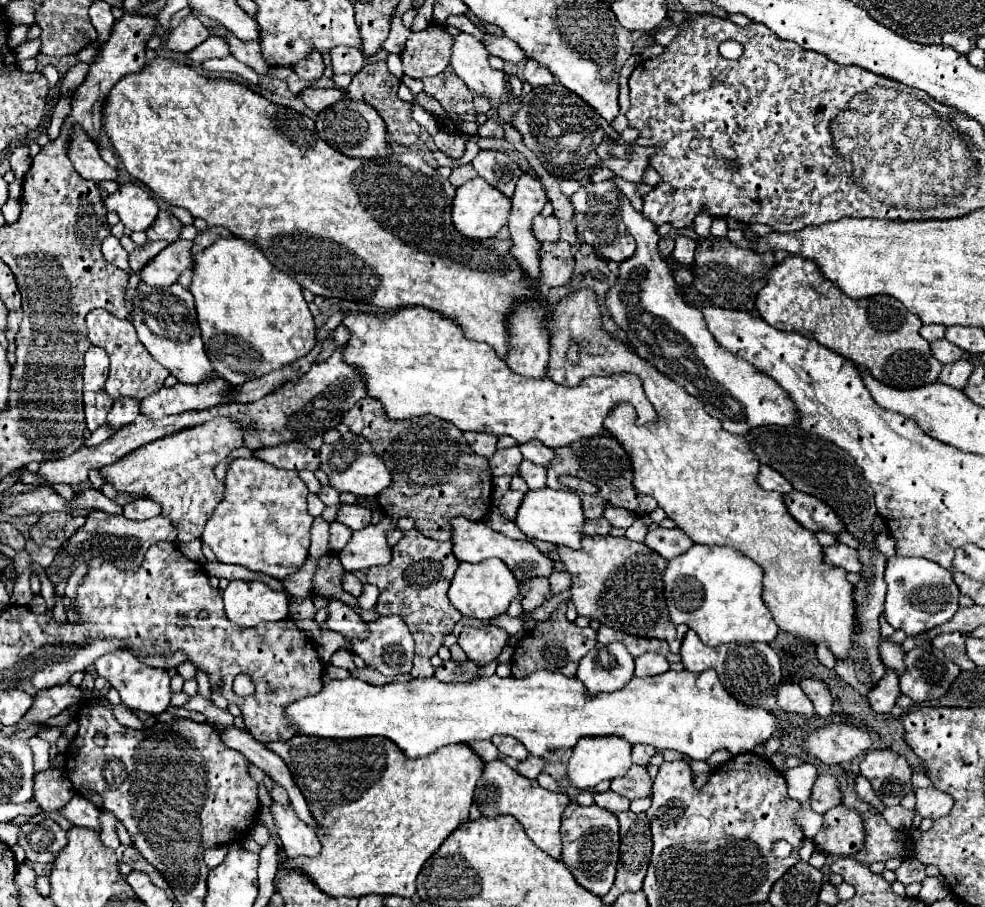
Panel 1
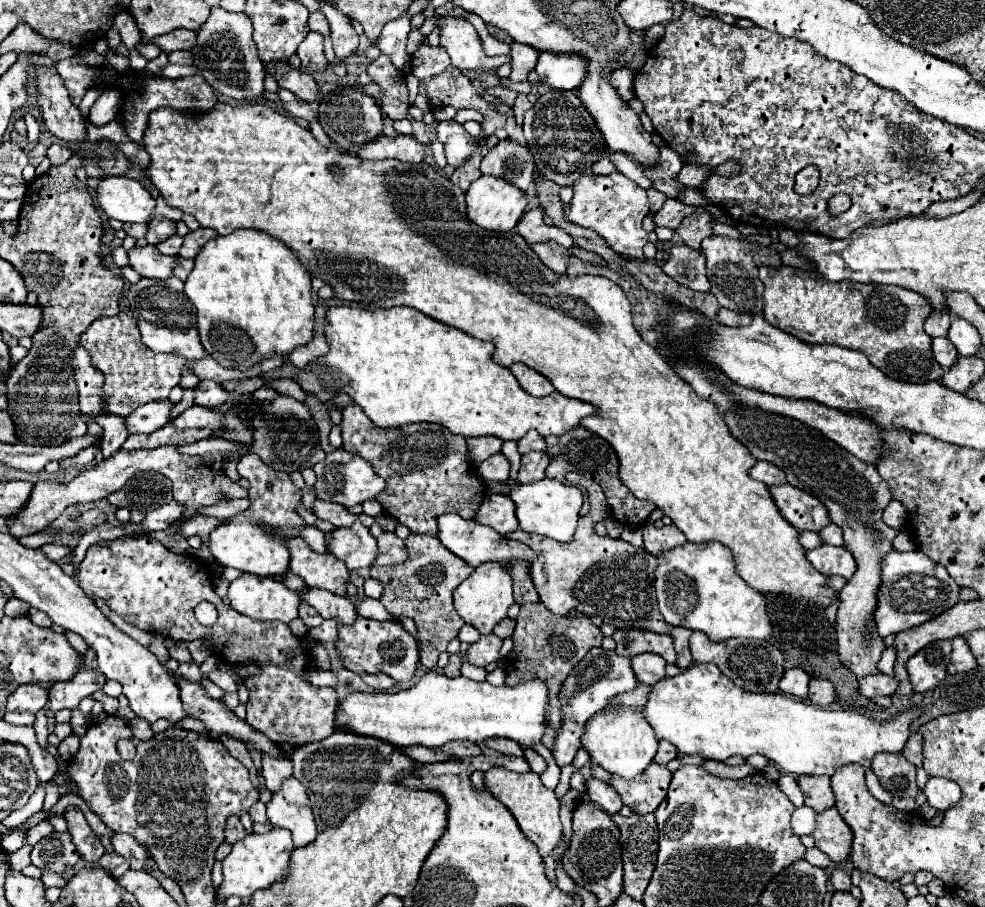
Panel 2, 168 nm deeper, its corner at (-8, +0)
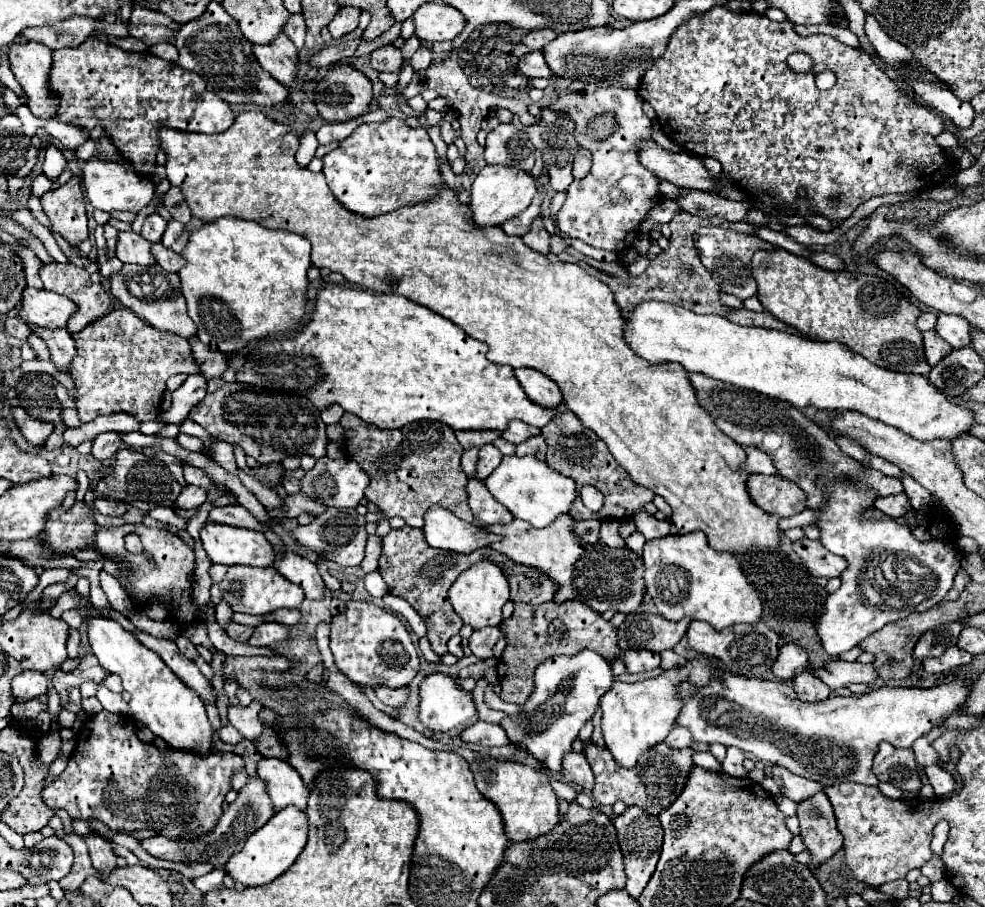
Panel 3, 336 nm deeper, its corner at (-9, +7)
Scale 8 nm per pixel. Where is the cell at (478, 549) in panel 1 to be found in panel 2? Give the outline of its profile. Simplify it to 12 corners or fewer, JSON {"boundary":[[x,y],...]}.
{"boundary":[[457,514],[437,518],[439,540],[473,568],[537,554]]}

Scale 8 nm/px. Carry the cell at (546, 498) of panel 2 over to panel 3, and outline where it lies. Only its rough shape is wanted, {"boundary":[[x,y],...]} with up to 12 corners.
{"boundary":[[532,455],[502,457],[488,491],[516,519],[568,513],[574,481]]}

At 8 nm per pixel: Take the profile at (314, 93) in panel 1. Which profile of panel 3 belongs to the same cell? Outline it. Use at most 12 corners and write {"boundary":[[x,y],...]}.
{"boundary":[[280,33],[252,45],[254,57],[274,79],[296,83],[298,49]]}

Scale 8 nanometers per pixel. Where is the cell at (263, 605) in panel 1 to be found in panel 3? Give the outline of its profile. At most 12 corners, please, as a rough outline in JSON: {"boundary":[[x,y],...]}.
{"boundary":[[228,567],[222,599],[234,613],[298,609],[302,587],[274,567]]}

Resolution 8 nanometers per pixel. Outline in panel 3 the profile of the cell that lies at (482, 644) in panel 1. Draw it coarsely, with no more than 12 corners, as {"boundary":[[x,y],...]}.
{"boundary":[[484,627],[470,637],[478,659],[490,659],[500,627]]}

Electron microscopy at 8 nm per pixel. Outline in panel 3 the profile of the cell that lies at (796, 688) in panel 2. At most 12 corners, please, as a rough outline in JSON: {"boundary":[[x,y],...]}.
{"boundary":[[794,643],[780,647],[772,673],[792,679],[804,667],[808,655]]}

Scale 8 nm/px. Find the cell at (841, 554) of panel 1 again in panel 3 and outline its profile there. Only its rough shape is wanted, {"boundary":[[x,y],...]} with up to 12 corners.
{"boundary":[[798,539],[792,547],[814,577],[840,577],[846,559],[818,541]]}

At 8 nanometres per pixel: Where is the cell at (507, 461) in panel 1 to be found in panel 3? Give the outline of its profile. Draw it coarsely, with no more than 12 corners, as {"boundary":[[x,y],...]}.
{"boundary":[[494,445],[480,447],[474,479],[486,481],[502,461]]}

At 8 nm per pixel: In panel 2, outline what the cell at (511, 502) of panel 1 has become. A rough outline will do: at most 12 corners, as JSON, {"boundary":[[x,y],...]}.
{"boundary":[[489,494],[475,520],[501,534],[519,528],[513,500]]}

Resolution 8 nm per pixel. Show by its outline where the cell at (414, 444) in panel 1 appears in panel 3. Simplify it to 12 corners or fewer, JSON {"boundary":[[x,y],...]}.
{"boundary":[[344,413],[364,497],[422,527],[438,503],[474,521],[454,429],[386,431]]}

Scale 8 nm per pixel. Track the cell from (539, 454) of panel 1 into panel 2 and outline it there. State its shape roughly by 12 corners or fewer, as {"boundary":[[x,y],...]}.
{"boundary":[[529,430],[519,442],[519,454],[545,452],[545,440]]}

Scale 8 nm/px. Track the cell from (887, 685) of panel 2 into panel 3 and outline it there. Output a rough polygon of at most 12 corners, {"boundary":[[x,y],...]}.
{"boundary":[[830,661],[810,669],[830,689],[874,683],[872,665]]}

